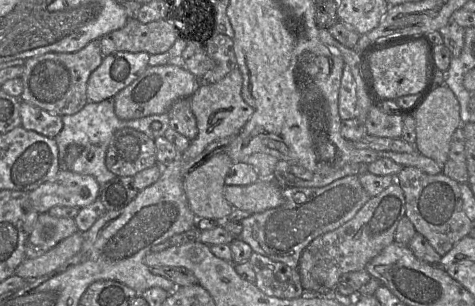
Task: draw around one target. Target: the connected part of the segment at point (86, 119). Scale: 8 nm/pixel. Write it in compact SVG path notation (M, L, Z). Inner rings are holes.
M113 98L103 100L99 103L88 102L79 112L73 115L65 115L61 118L63 128L54 138L58 144L58 156L61 168L63 168L63 160L68 147L73 144L80 146L81 153L70 166L69 170L78 174L93 176L100 185L100 190L102 186L116 177L107 169L105 164L106 150L116 131L123 128L132 128L155 140L157 137L164 136L165 132L170 128L167 113L127 121L119 119L114 112ZM153 122L160 122L161 128L157 131L152 130L151 124Z

